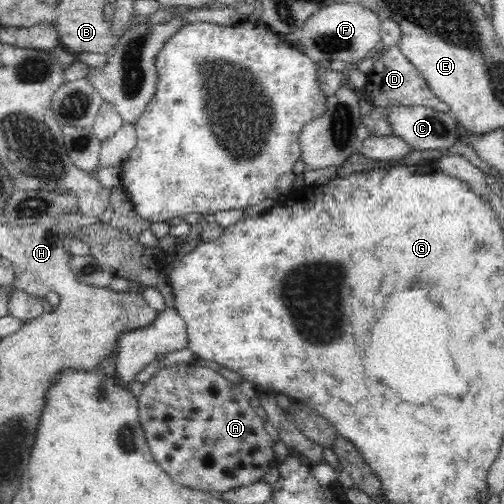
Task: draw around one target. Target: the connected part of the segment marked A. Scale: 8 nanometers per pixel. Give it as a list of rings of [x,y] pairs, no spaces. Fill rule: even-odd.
[[[198,358],[193,360],[178,360],[178,364],[166,364],[160,371],[154,372],[153,377],[145,383],[138,399],[139,404],[139,423],[145,432],[147,443],[152,451],[153,457],[162,469],[165,470],[176,486],[182,486],[184,489],[202,491],[204,494],[211,494],[215,497],[221,497],[228,491],[238,490],[244,486],[252,486],[256,482],[262,482],[265,474],[276,466],[275,452],[273,451],[274,440],[264,429],[264,419],[258,416],[257,412],[250,407],[250,400],[238,389],[226,380],[214,368],[207,368],[206,364],[198,364]]]

